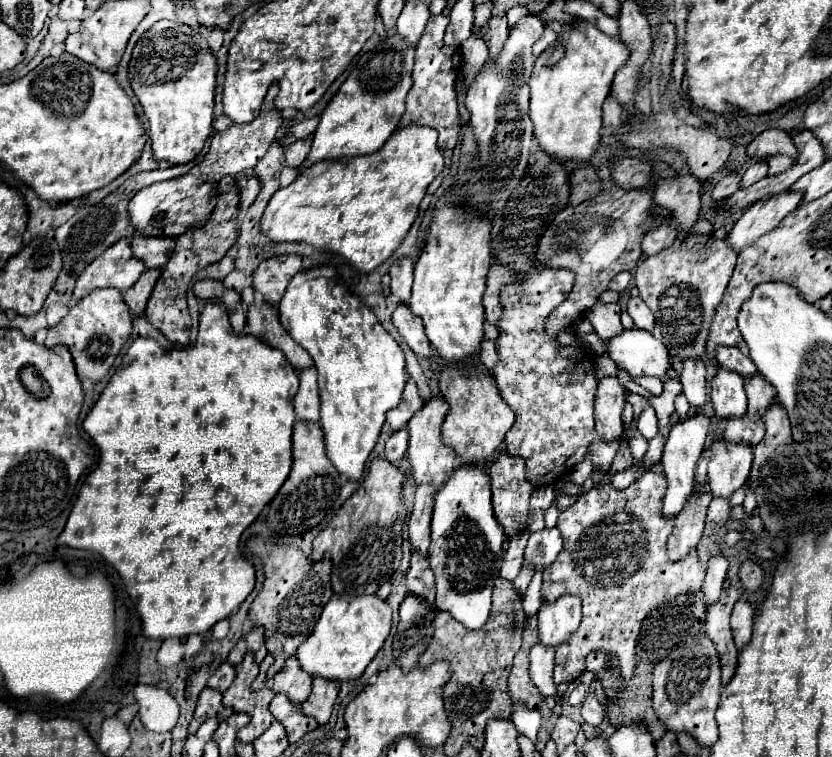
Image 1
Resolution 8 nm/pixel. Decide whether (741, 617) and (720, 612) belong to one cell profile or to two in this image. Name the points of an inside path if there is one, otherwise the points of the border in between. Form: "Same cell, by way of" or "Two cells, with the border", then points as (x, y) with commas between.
Two cells, with the border (739, 651), (736, 648), (736, 645), (734, 644), (733, 634), (731, 631), (731, 615), (734, 606), (736, 605), (736, 602), (743, 595)

